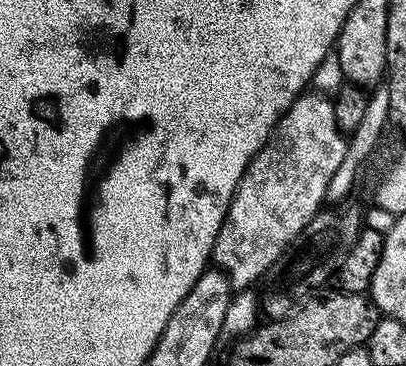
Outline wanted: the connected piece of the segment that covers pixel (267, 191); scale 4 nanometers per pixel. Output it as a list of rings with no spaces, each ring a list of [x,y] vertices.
[[[304,91],[287,107],[283,117],[275,123],[271,137],[249,162],[215,239],[211,251],[214,267],[226,272],[232,289],[250,289],[266,277],[277,258],[281,258],[281,254],[299,237],[303,227],[324,207],[329,178],[337,174],[337,166],[341,166],[341,158],[345,158],[347,153],[348,137],[334,116],[332,101],[311,91]]]

